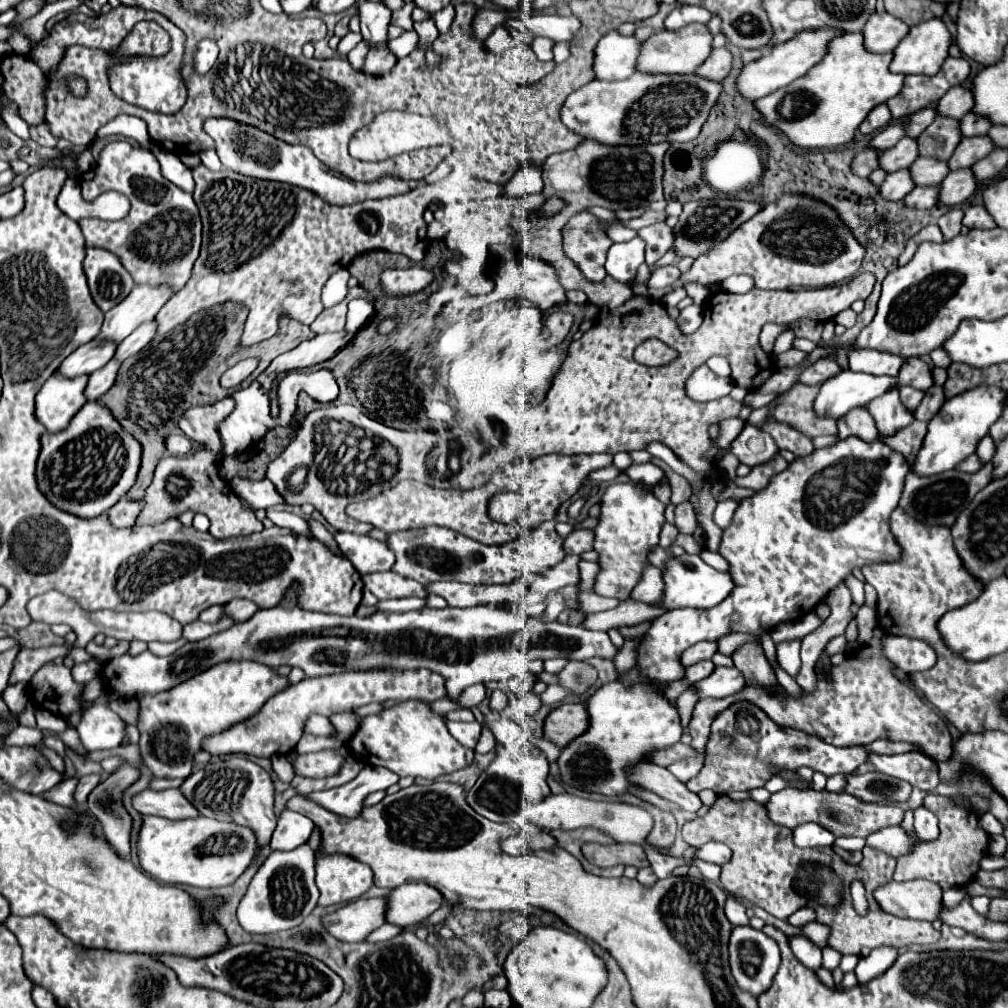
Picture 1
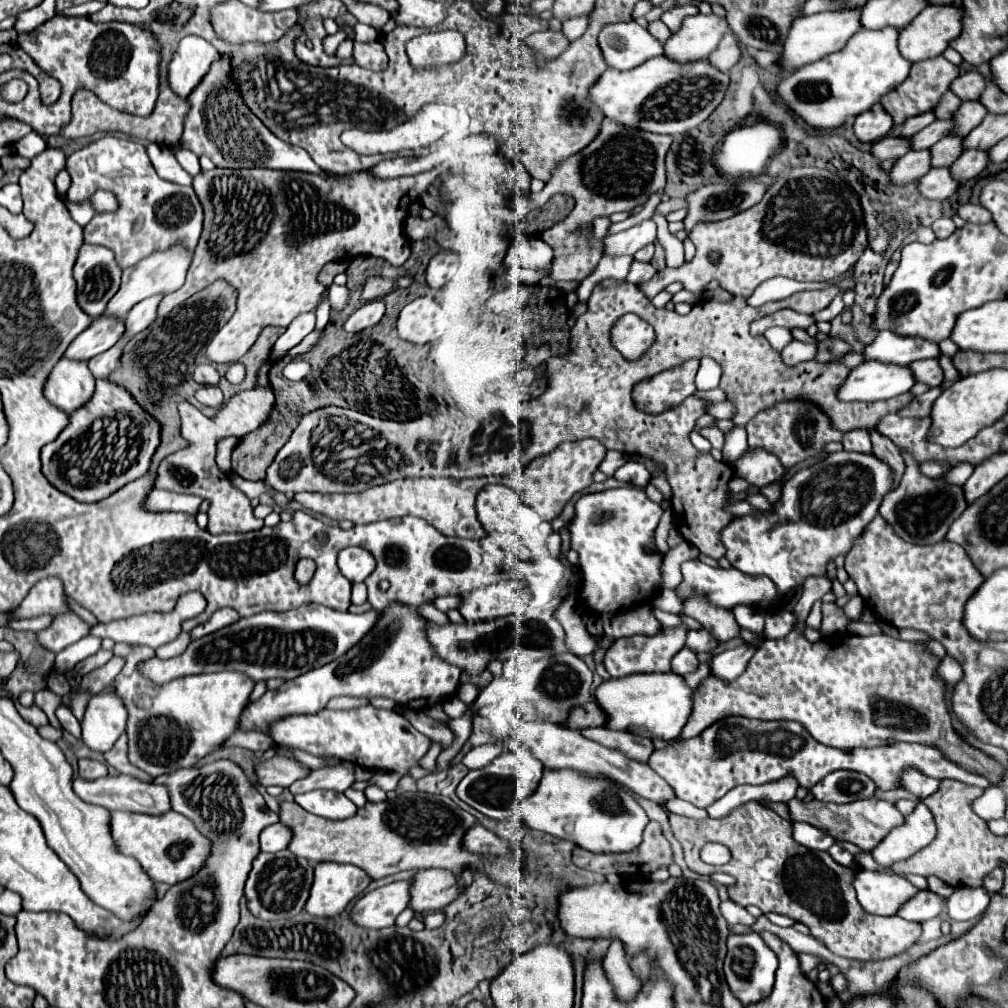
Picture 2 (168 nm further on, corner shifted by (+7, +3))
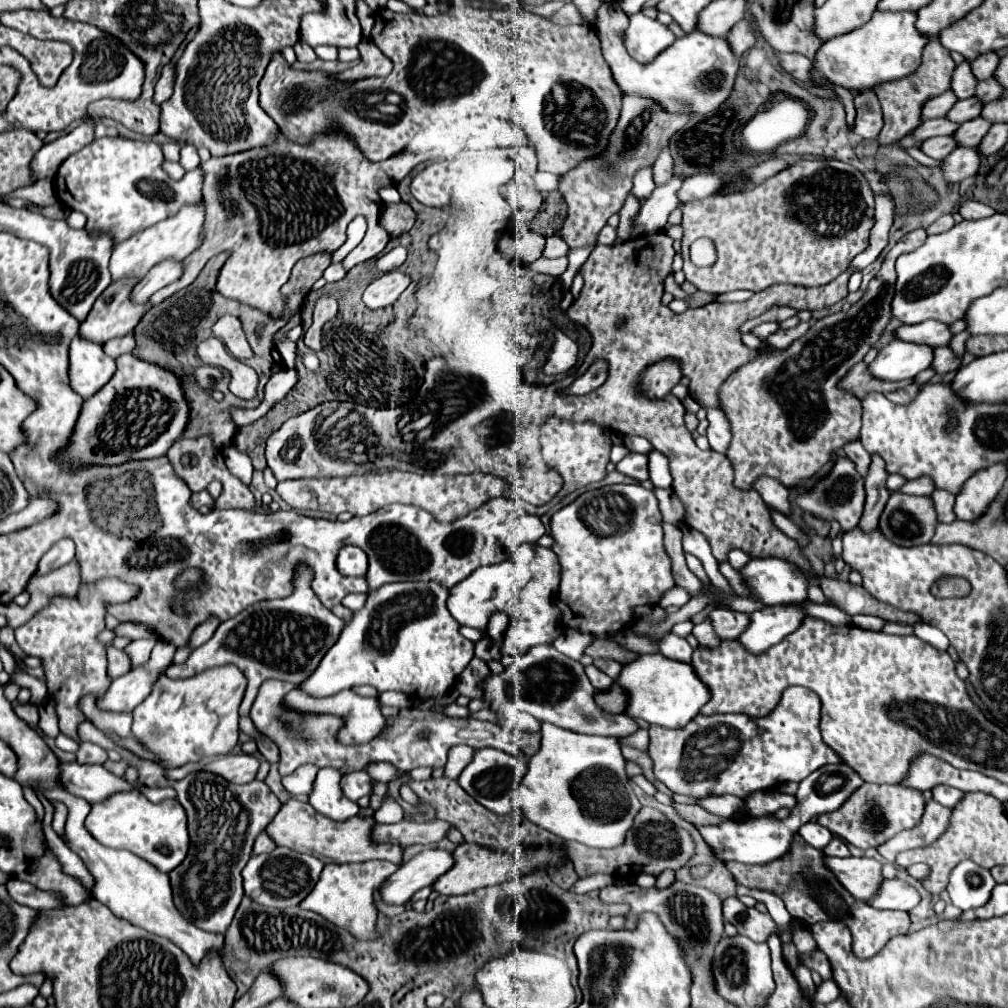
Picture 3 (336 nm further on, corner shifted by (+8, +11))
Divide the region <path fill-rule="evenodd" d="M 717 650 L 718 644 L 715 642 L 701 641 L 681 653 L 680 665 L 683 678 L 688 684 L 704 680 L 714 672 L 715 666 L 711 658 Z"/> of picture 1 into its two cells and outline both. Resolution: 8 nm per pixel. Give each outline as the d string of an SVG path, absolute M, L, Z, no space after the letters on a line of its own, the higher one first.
M701 641L681 653L680 665L682 665L682 669L684 670L690 668L696 662L710 660L717 653L717 650L718 644L715 642Z
M703 660L702 662L696 662L690 668L683 670L683 678L686 679L687 683L697 683L701 680L710 676L714 670L715 666L712 660Z

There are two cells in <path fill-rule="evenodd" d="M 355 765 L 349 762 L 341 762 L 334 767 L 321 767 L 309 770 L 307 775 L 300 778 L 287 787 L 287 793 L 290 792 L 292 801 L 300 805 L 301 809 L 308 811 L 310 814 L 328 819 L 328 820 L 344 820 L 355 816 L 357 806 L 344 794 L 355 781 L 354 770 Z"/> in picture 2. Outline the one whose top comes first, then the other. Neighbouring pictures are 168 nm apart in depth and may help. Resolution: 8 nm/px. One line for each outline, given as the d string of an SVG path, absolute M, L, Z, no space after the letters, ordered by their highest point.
M341 762L334 767L321 767L309 770L307 775L300 778L287 787L290 797L315 789L333 790L344 792L355 781L355 765L349 762Z
M315 789L293 796L291 799L308 813L328 820L349 819L357 813L357 806L344 792Z

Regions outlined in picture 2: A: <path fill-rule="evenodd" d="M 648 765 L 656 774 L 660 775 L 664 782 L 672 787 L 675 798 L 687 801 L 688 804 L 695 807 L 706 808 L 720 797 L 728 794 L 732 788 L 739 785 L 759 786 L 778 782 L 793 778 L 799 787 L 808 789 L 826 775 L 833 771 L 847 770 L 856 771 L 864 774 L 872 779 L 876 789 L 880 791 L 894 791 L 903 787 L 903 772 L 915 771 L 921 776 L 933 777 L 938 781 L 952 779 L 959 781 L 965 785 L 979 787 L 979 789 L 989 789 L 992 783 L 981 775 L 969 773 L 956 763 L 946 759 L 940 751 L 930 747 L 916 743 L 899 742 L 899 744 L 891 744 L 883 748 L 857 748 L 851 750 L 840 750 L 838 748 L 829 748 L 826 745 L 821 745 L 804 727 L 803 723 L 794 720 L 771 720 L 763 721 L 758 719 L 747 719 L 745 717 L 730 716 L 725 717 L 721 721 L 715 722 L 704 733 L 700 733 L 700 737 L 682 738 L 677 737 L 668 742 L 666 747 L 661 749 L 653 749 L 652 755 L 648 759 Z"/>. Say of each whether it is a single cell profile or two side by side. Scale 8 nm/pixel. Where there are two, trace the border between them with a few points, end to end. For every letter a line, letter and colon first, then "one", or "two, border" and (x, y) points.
A: one

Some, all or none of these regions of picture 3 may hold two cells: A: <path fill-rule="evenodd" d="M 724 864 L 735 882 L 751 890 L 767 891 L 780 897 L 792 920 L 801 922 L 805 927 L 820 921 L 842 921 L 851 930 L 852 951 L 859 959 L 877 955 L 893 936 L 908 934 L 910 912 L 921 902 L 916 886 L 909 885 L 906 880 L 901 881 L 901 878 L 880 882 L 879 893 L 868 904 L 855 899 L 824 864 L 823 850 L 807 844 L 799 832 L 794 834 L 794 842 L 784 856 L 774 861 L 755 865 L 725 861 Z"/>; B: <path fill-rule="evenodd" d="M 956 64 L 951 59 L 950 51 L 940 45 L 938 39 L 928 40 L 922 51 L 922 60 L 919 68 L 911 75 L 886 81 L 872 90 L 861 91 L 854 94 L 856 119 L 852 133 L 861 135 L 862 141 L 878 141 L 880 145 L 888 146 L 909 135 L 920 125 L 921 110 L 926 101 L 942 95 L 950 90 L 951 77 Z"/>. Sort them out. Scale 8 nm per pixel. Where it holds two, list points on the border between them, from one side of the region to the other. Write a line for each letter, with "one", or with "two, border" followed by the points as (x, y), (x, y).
A: two, border (868, 903), (879, 909), (898, 909), (909, 912)
B: two, border (871, 90), (878, 99), (883, 117), (883, 125), (877, 136), (878, 140)

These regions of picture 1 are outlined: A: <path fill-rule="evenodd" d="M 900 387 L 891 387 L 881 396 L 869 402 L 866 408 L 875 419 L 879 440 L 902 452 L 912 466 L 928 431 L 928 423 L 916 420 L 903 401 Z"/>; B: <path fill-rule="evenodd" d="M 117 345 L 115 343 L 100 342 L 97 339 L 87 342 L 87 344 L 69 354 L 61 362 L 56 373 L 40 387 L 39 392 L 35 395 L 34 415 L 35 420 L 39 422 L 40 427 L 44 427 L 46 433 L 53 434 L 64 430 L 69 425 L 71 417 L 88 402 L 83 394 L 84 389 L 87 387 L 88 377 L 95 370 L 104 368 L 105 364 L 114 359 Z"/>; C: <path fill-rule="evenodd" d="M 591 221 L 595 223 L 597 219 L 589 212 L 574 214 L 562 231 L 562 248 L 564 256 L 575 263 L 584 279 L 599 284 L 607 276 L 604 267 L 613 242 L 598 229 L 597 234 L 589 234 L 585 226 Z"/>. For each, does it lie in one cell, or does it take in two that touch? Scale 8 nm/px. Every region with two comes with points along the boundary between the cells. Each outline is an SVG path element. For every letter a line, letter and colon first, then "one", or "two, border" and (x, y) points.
A: two, border (915, 419), (894, 432), (880, 435)
B: two, border (56, 373), (67, 378), (79, 375), (88, 376)
C: one

